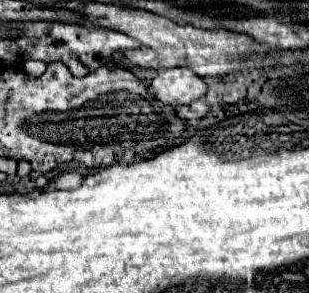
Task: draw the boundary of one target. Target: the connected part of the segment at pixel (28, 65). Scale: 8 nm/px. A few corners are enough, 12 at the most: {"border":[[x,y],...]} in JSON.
{"border":[[27,60],[22,69],[30,76],[40,77],[46,66],[42,61]]}

